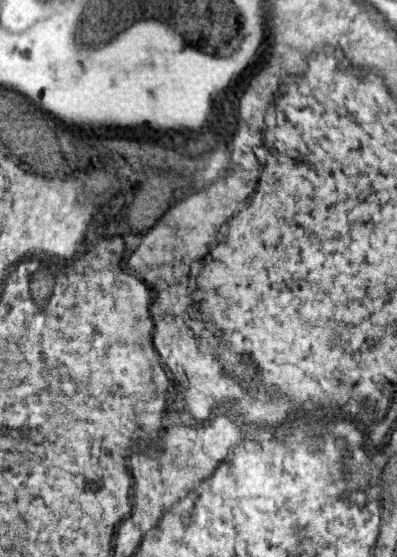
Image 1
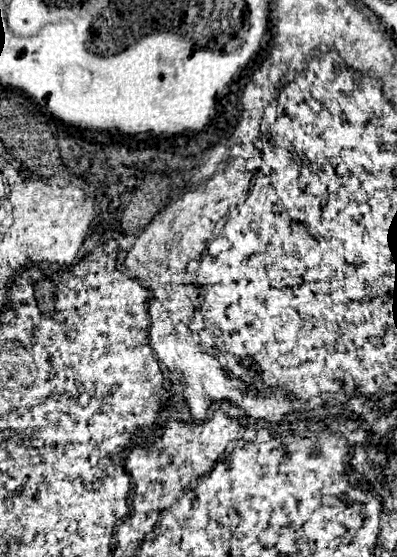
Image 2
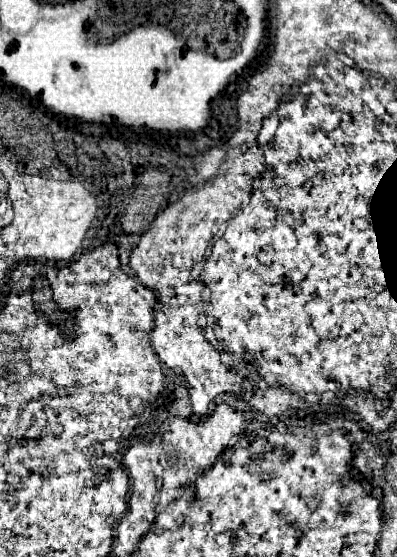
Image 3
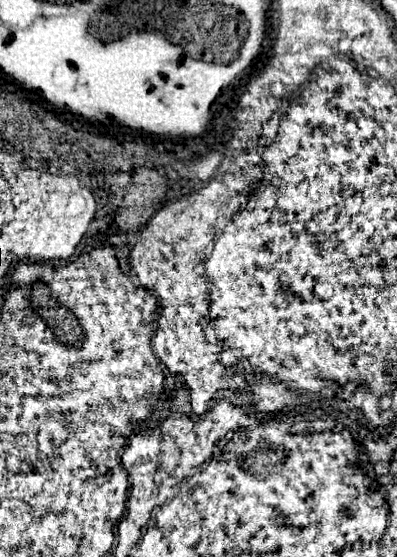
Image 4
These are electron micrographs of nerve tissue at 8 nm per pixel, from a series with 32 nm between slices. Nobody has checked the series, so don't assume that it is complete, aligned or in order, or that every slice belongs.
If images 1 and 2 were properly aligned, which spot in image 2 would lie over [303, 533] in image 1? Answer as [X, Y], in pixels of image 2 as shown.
[299, 533]

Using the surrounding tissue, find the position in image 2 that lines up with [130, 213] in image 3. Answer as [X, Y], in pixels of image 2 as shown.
[128, 215]

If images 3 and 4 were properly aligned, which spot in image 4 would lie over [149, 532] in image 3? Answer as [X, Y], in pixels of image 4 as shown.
[147, 533]

